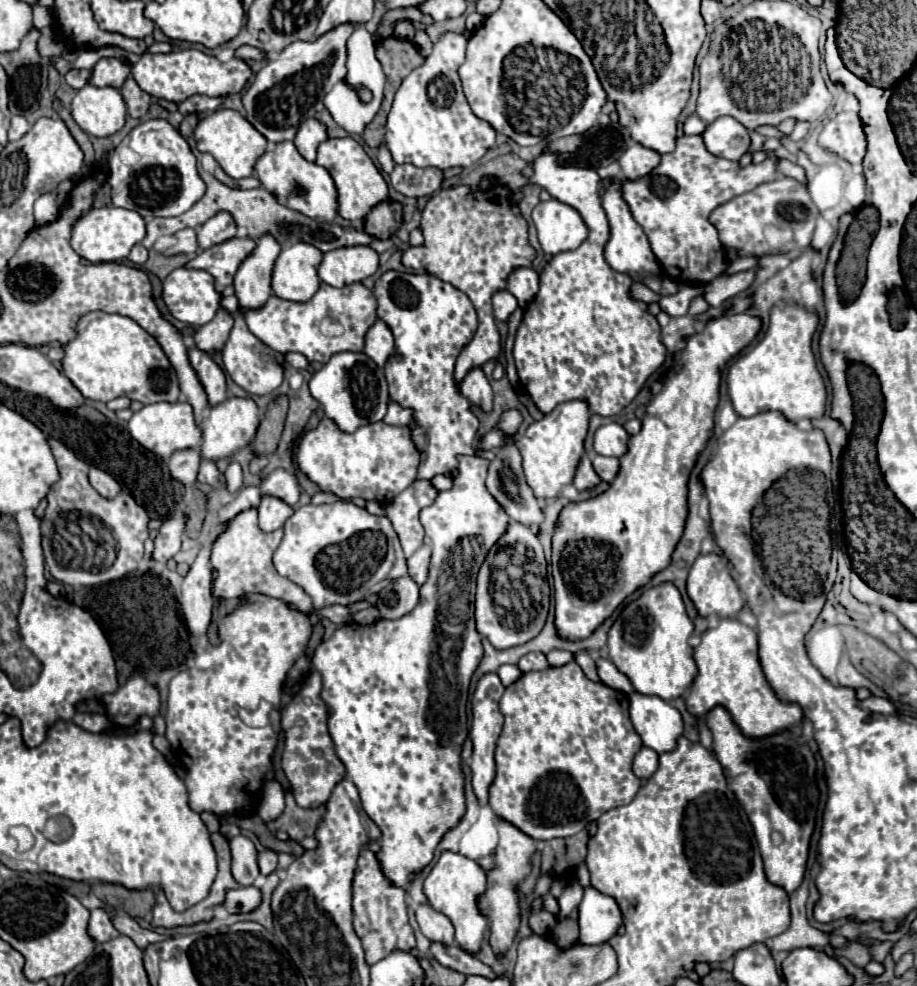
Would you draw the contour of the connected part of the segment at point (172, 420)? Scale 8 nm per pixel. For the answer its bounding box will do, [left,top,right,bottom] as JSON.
[128,402,200,460]

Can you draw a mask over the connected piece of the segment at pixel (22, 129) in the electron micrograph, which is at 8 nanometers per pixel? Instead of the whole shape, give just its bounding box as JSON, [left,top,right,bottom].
[8,116,30,140]

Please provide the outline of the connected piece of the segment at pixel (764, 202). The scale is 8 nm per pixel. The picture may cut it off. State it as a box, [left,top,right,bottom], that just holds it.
[710,176,820,256]

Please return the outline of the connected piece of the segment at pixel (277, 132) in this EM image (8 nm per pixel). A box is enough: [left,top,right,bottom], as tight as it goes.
[242,24,354,144]

